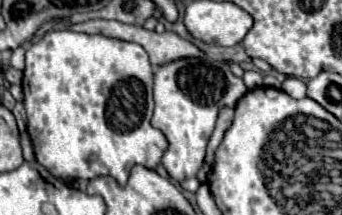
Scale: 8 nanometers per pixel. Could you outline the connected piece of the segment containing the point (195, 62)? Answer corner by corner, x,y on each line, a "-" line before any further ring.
182,58
164,64
154,74
154,118
152,126
162,130
168,140
162,166
172,180
182,182
198,174
204,164
206,144
216,126
218,112
222,108
234,108
246,94
246,86
232,74
228,64
210,58

